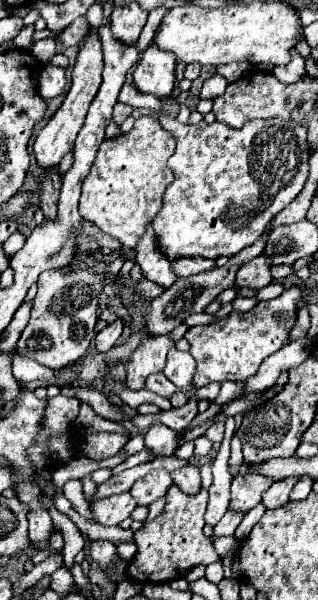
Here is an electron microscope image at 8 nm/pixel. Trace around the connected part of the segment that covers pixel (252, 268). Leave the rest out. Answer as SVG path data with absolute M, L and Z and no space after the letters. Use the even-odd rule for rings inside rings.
M261 254L257 258L253 258L251 262L247 262L245 266L241 266L241 270L237 272L237 280L235 284L237 286L245 286L245 288L253 288L253 290L259 290L259 288L265 288L273 282L273 276L271 276L271 258Z

